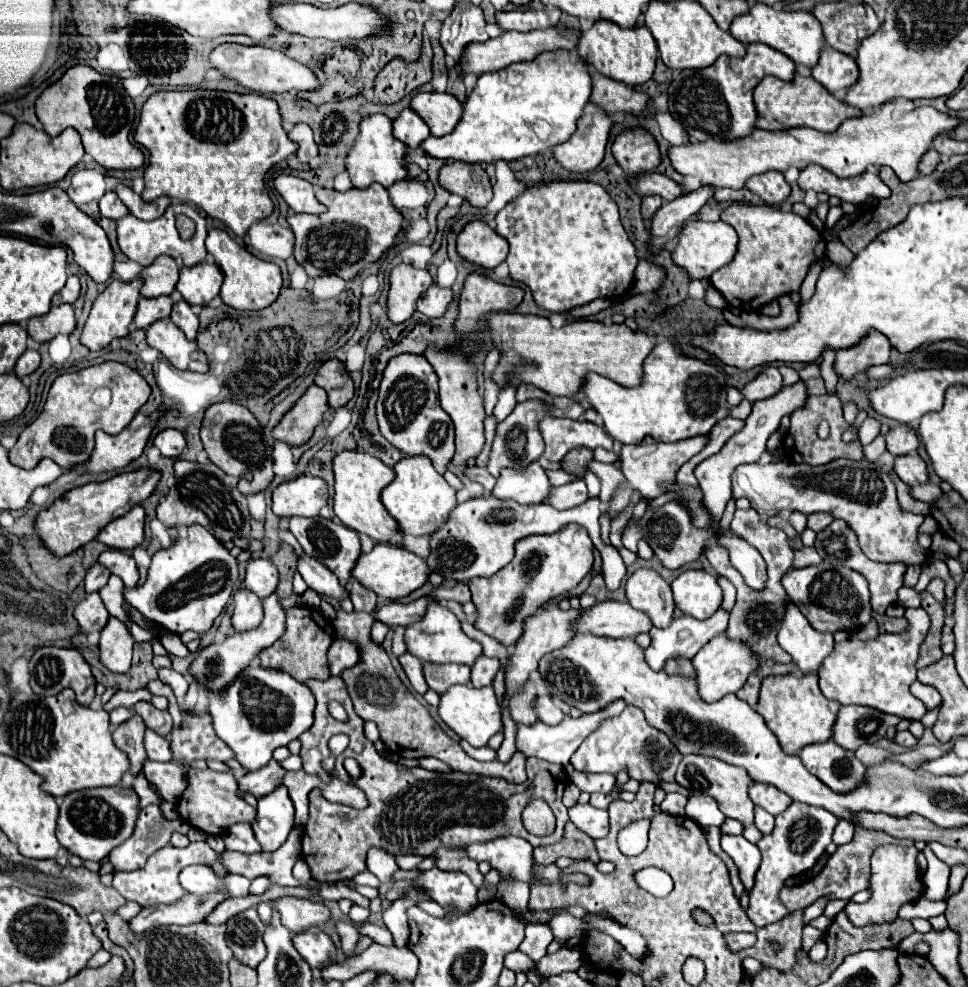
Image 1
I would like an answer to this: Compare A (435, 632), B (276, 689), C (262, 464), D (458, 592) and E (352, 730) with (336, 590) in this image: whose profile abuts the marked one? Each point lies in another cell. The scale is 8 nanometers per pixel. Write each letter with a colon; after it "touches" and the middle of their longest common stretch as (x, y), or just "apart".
A: apart
B: apart
C: apart
D: apart
E: apart

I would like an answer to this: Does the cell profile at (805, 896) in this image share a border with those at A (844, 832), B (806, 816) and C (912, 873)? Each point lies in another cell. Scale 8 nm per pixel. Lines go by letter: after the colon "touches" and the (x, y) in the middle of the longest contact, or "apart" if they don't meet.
A: touches (851, 839)
B: touches (782, 902)
C: touches (875, 849)

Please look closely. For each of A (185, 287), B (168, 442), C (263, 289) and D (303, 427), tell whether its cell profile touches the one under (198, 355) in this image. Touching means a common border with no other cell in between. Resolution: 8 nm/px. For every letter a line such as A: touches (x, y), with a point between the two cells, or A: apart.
A: apart
B: apart
C: apart
D: apart

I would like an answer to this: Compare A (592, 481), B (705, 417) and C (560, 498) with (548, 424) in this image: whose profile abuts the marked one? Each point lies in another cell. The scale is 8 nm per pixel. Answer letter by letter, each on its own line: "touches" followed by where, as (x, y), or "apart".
A: apart
B: touches (608, 434)
C: apart

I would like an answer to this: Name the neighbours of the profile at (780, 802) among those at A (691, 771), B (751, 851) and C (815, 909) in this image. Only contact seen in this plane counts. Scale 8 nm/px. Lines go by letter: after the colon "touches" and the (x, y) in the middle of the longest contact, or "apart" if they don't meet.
A: touches (750, 797)
B: apart
C: apart

